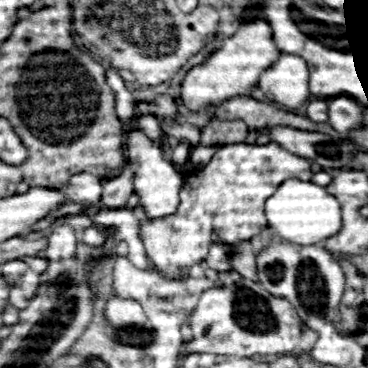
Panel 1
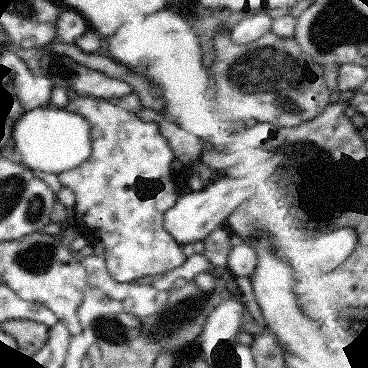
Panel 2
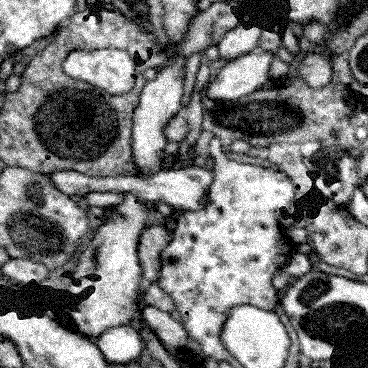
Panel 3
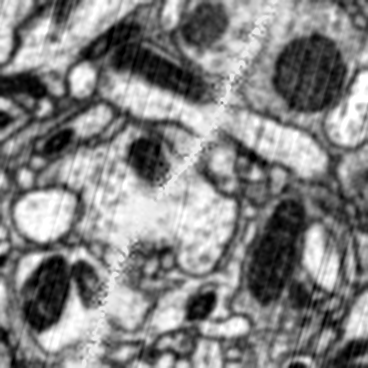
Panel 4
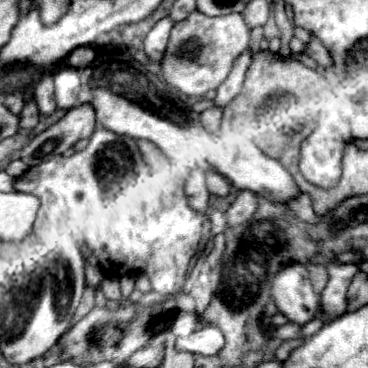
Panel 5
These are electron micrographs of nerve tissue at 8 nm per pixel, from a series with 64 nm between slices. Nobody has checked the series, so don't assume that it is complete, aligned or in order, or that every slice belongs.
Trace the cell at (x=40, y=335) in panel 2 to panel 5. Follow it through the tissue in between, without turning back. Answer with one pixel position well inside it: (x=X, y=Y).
(x=152, y=358)

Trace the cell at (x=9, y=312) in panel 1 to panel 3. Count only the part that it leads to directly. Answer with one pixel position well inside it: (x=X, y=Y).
(x=289, y=40)

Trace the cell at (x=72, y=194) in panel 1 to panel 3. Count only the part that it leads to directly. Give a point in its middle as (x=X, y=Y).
(x=177, y=130)

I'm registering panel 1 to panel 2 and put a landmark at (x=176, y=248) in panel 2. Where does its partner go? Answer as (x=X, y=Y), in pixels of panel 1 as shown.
(x=145, y=222)

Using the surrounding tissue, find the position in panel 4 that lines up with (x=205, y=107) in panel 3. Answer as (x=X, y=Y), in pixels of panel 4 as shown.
(x=295, y=204)

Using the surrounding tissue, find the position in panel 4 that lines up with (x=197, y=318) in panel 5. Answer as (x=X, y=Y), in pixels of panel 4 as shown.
(x=226, y=304)

